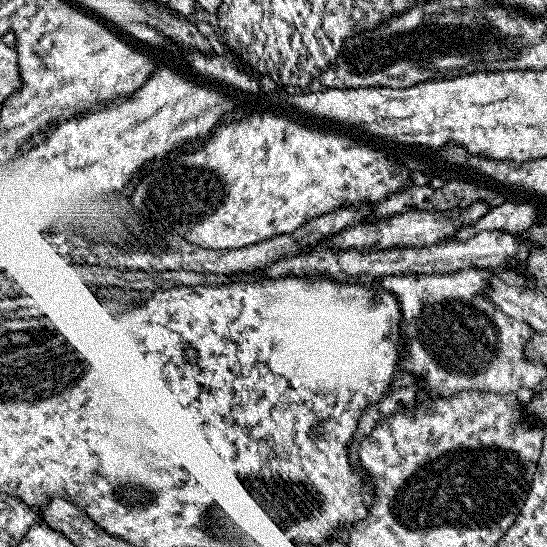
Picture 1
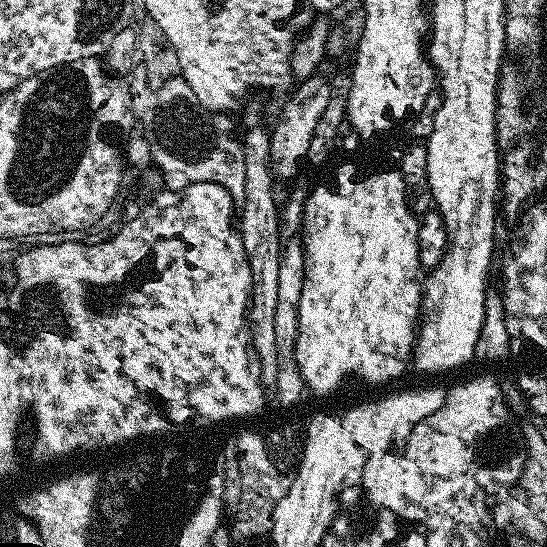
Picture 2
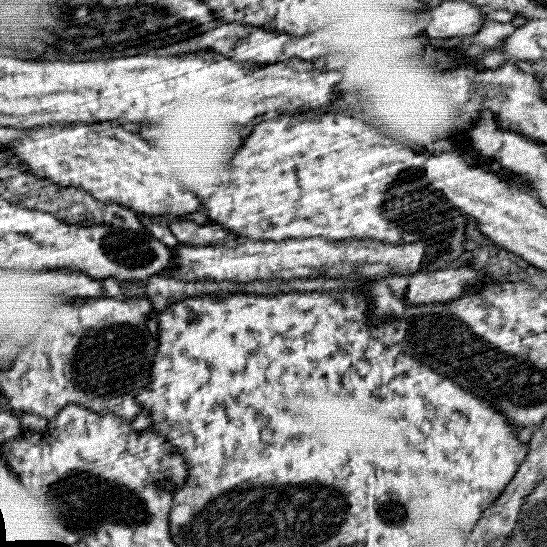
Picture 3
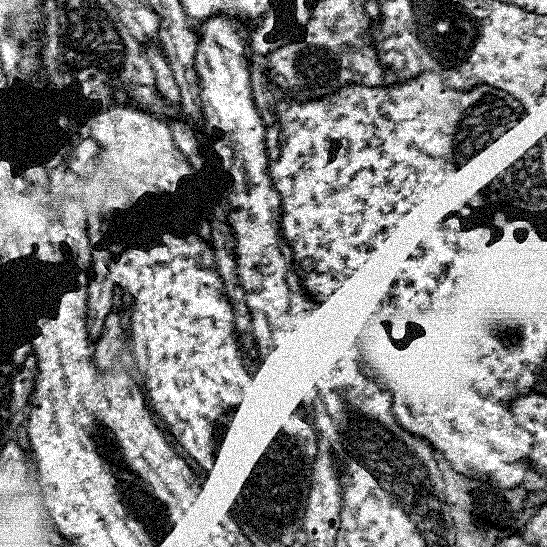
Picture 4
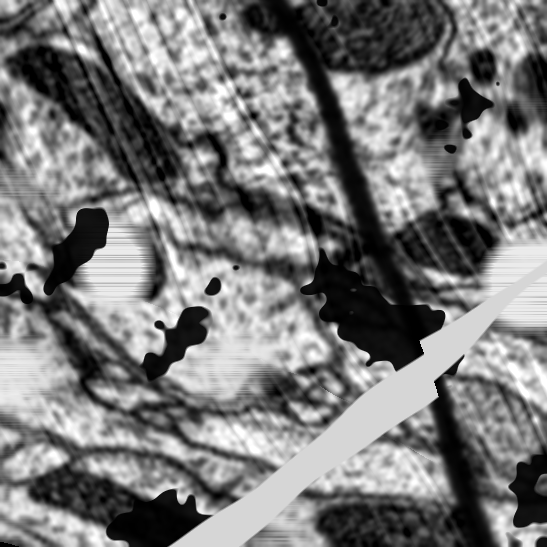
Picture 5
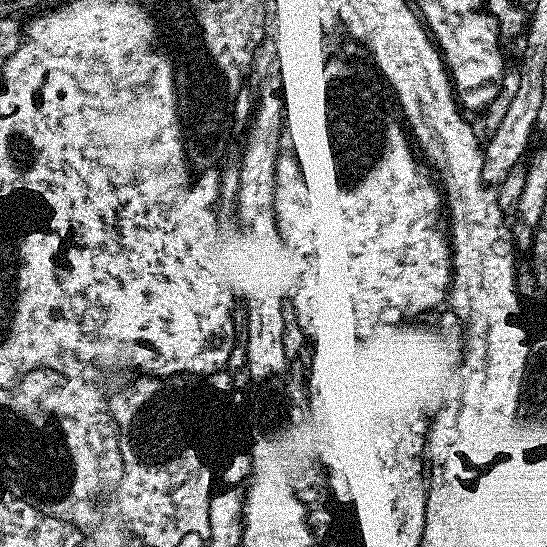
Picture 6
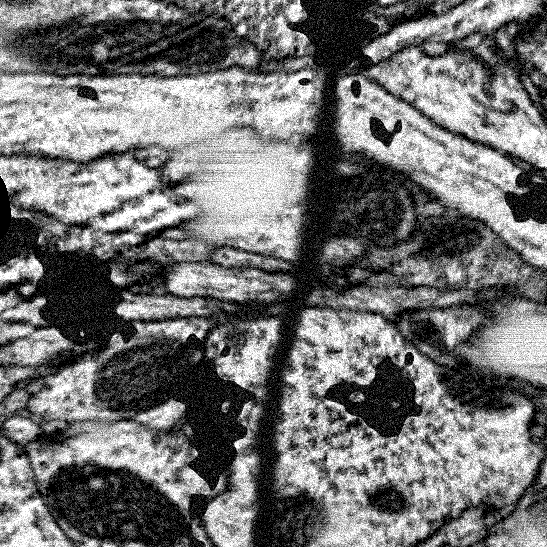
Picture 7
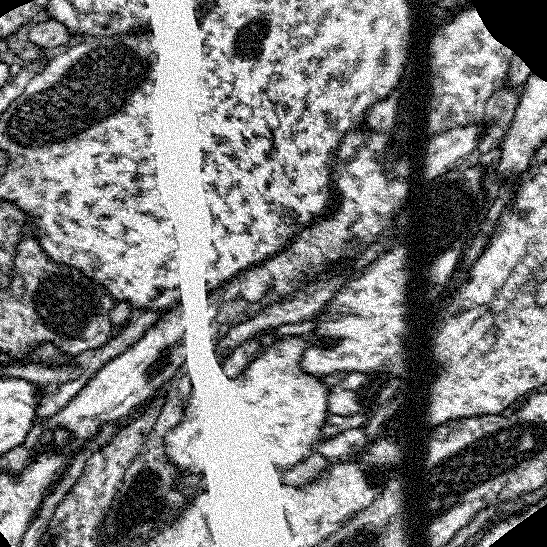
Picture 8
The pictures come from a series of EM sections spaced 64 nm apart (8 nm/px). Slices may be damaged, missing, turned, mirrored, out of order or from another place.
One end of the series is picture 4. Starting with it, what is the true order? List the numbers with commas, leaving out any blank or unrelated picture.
4, 8, 5, 3, 6, 7, 1, 2

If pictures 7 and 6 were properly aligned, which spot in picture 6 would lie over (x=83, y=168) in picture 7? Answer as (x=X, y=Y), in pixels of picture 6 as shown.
(x=408, y=475)

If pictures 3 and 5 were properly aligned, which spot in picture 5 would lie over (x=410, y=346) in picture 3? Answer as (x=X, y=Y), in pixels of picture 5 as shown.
(x=170, y=153)

